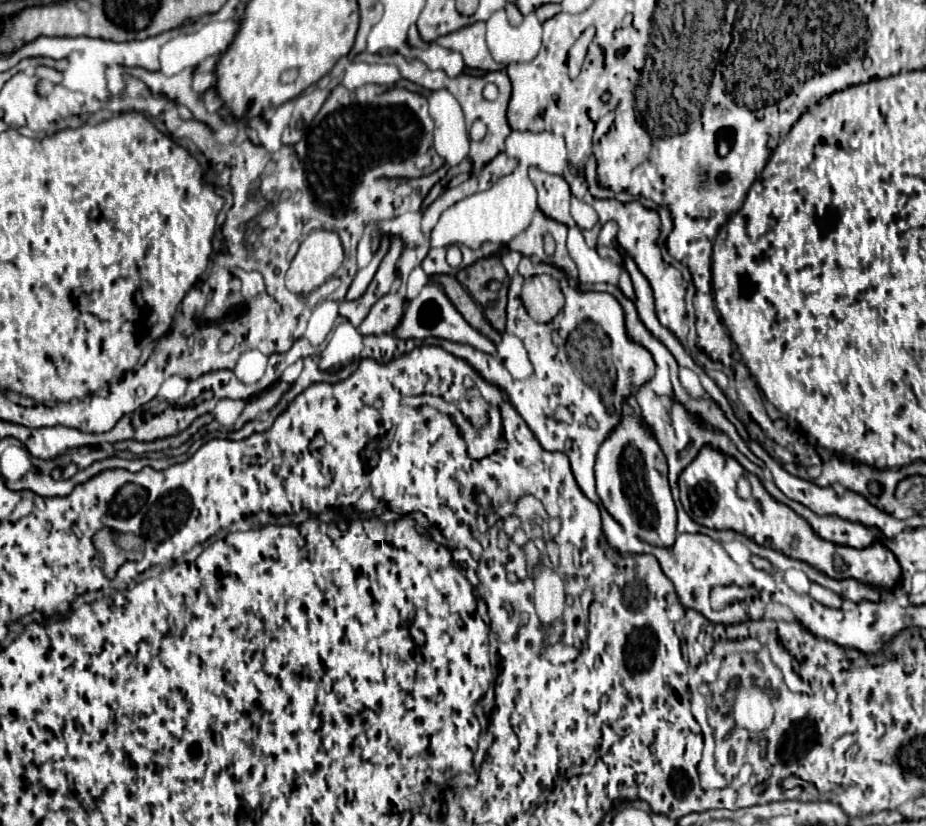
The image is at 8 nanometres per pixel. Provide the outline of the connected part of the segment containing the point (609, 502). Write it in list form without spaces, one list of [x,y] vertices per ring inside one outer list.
[[[623,401],[621,421],[603,441],[595,463],[597,493],[605,509],[643,541],[655,547],[671,547],[677,535],[677,511],[667,481],[667,459],[653,431],[645,425],[633,401]]]

